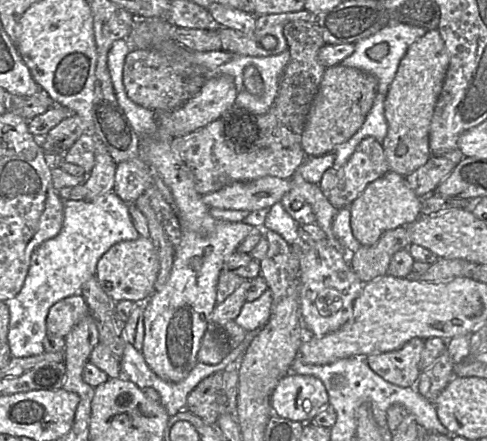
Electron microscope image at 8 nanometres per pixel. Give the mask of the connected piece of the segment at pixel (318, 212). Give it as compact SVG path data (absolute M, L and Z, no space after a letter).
M346 145L338 146L332 153L322 156L307 157L290 178L291 189L282 197L280 203L285 211L293 216L290 205L299 200L309 204L316 217L318 225L325 233L326 240L338 250L344 250L332 231L332 221L337 213L322 193L319 182L324 172L333 166Z

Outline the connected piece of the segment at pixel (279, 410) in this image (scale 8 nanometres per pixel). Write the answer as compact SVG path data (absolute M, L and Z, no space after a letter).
M288 373L275 387L271 396L273 414L303 424L329 403L325 385L317 377Z

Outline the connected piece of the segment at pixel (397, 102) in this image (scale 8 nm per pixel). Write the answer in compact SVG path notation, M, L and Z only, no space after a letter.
M428 30L408 48L401 59L384 100L384 116L388 129L381 146L390 171L406 177L431 157L430 123L448 65L449 55L437 30Z

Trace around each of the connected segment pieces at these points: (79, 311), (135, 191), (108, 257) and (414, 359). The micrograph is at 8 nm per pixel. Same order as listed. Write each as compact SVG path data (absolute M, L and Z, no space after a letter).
M79 293L61 299L49 309L46 318L47 334L65 338L88 314L89 307Z
M142 157L123 161L117 165L113 192L126 204L132 204L154 184L152 169Z
M139 236L136 240L125 240L113 245L99 260L95 276L103 291L115 302L129 300L145 304L154 292L158 272L159 260L151 239Z
M413 338L401 348L367 356L370 368L384 380L401 387L415 387L425 340Z

